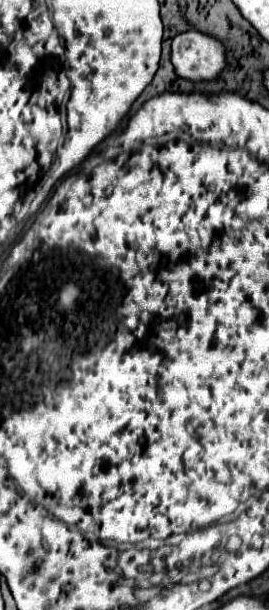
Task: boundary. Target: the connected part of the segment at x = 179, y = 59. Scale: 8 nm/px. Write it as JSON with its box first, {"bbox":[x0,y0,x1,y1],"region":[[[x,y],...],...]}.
{"bbox":[172,30,226,80],"region":[[[188,30],[172,40],[172,64],[176,74],[188,80],[218,78],[226,66],[224,46],[216,38]]]}

